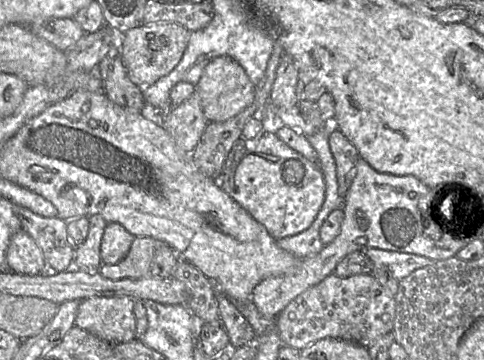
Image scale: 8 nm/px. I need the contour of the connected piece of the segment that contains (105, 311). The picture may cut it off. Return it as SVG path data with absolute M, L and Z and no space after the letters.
M96 296L80 302L74 326L111 343L135 339L135 300L128 296Z

